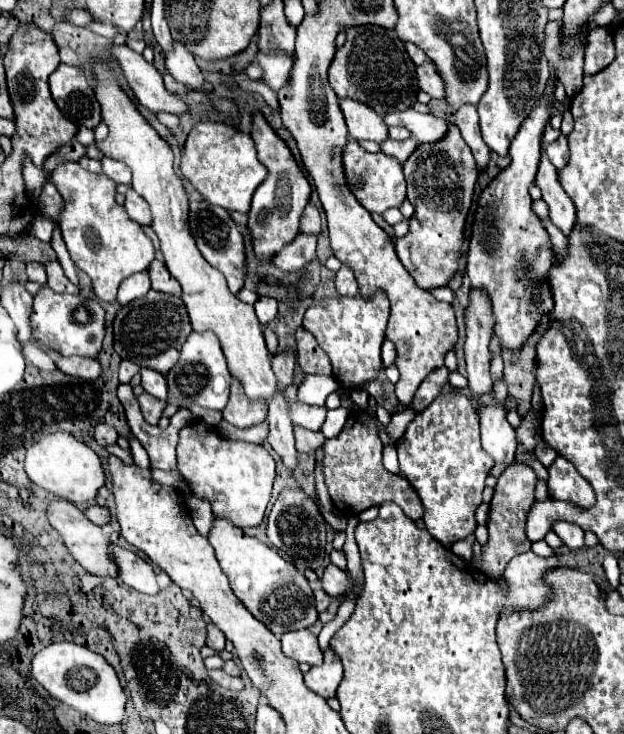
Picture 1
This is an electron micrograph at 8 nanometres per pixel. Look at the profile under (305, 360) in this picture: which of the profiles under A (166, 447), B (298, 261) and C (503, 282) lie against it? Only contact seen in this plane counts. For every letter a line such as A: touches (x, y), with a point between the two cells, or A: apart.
A: apart
B: apart
C: apart

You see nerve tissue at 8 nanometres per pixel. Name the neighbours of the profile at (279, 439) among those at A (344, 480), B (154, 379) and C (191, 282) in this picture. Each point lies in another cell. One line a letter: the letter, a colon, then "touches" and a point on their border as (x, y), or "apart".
A: apart
B: apart
C: touches (286, 405)

